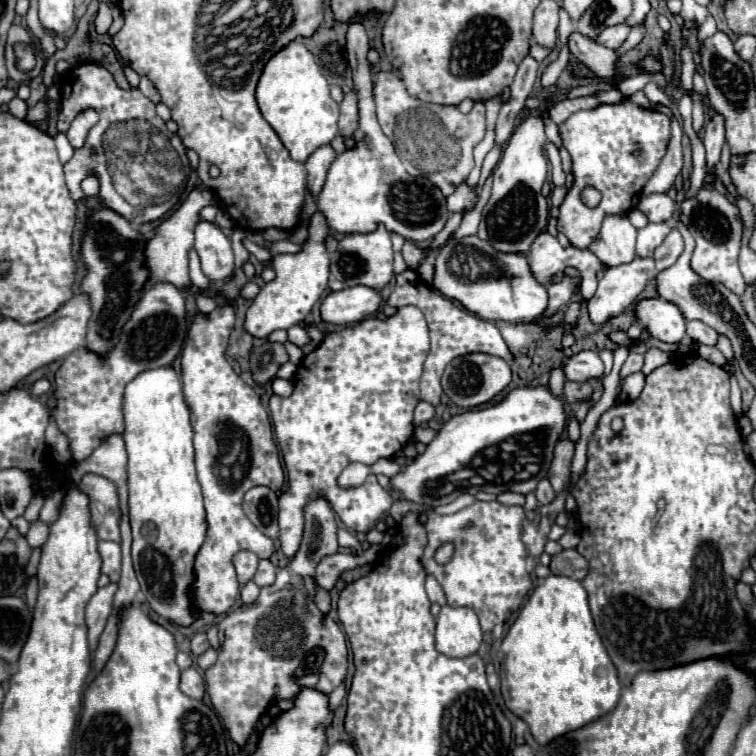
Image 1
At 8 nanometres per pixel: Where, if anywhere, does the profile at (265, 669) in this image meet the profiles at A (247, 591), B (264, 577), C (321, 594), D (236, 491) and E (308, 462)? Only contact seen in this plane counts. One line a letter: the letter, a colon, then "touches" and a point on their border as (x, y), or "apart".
A: touches (252, 602)
B: touches (274, 580)
C: touches (315, 603)
D: touches (228, 611)
E: touches (303, 519)

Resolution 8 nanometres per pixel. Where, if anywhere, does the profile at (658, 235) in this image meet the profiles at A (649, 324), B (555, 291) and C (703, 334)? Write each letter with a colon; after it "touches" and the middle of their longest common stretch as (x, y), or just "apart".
A: apart
B: apart
C: apart

